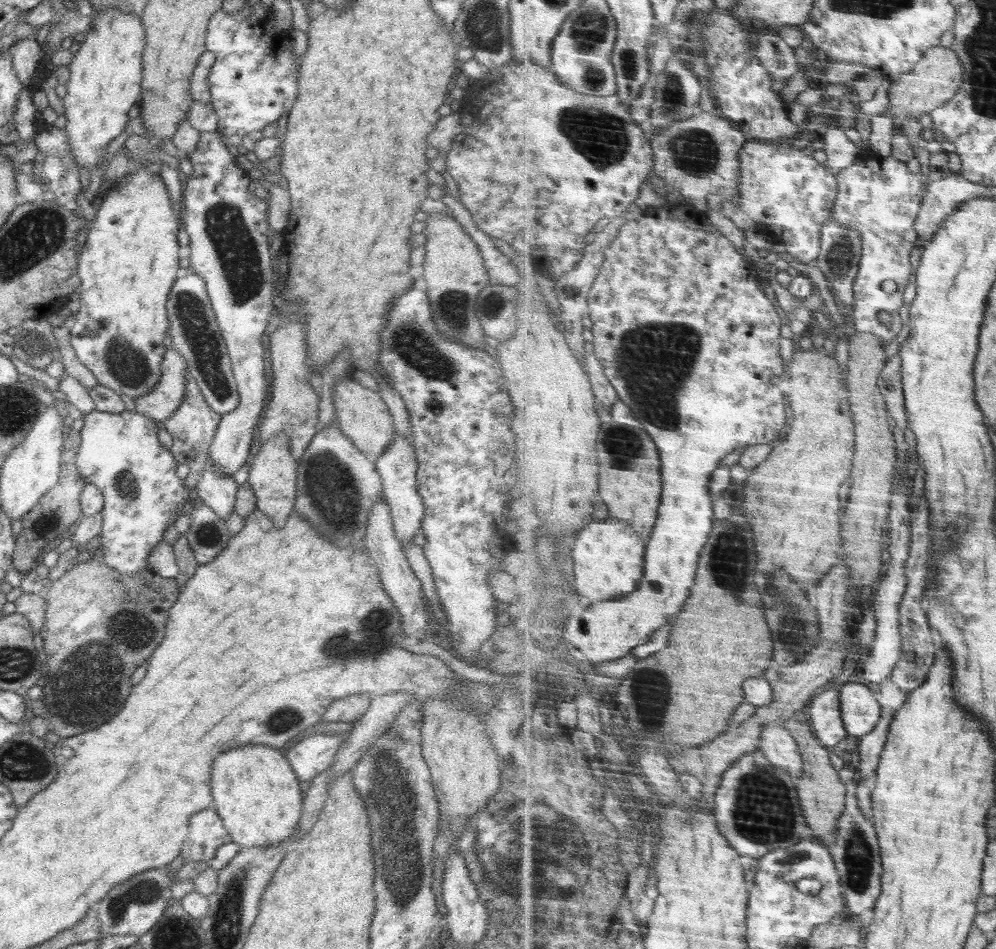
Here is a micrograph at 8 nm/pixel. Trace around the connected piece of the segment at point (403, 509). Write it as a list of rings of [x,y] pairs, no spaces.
[[[395,434],[387,449],[384,449],[384,454],[380,455],[374,464],[382,479],[383,497],[390,507],[392,528],[394,528],[396,540],[400,541],[402,546],[411,545],[414,536],[422,530],[425,511],[422,497],[417,489],[415,450],[406,437]]]

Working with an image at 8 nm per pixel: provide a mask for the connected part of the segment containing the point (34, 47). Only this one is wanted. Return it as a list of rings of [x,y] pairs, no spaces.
[[[25,38],[15,43],[8,52],[12,56],[17,77],[21,83],[26,84],[38,70],[44,56],[39,44],[34,39]]]

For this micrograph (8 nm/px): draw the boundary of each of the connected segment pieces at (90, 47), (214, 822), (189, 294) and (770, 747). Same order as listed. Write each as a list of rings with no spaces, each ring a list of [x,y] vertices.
[[[109,8],[97,17],[91,15],[91,27],[85,32],[85,40],[69,64],[70,79],[63,99],[67,118],[66,131],[72,154],[77,165],[91,174],[96,164],[102,160],[106,145],[123,133],[128,118],[128,110],[141,98],[143,83],[142,56],[145,48],[145,32],[139,16],[122,9]]]
[[[214,808],[204,809],[190,817],[189,835],[180,856],[184,858],[184,864],[208,862],[214,858],[216,850],[228,842],[231,842],[231,836],[218,813]]]
[[[182,272],[172,285],[166,303],[172,346],[187,362],[187,372],[196,381],[206,403],[219,415],[238,408],[240,394],[233,375],[231,358],[215,317],[203,278],[194,272]]]
[[[784,724],[763,728],[761,749],[776,766],[787,770],[796,780],[803,777],[805,762],[798,740]]]

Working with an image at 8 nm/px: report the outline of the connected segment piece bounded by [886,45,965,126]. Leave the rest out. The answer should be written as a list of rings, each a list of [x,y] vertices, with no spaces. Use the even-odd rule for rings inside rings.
[[[938,46],[927,53],[911,73],[904,73],[892,80],[889,90],[891,107],[886,112],[894,118],[895,124],[905,124],[912,116],[920,118],[923,114],[931,114],[948,101],[951,101],[965,81],[965,68],[952,47]]]

